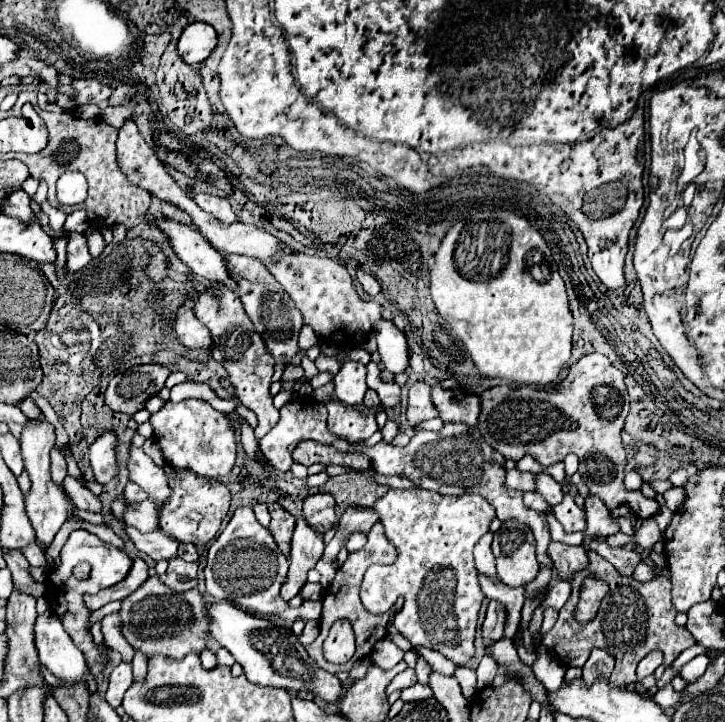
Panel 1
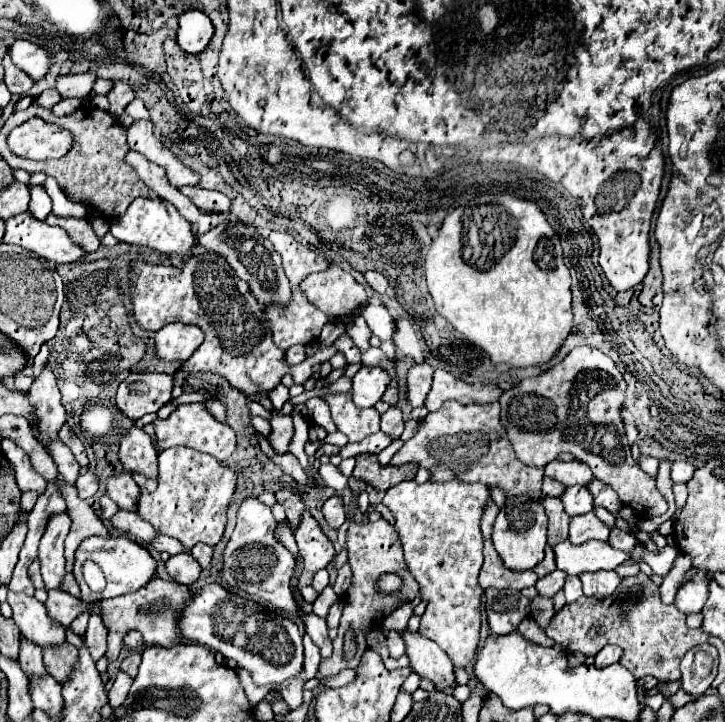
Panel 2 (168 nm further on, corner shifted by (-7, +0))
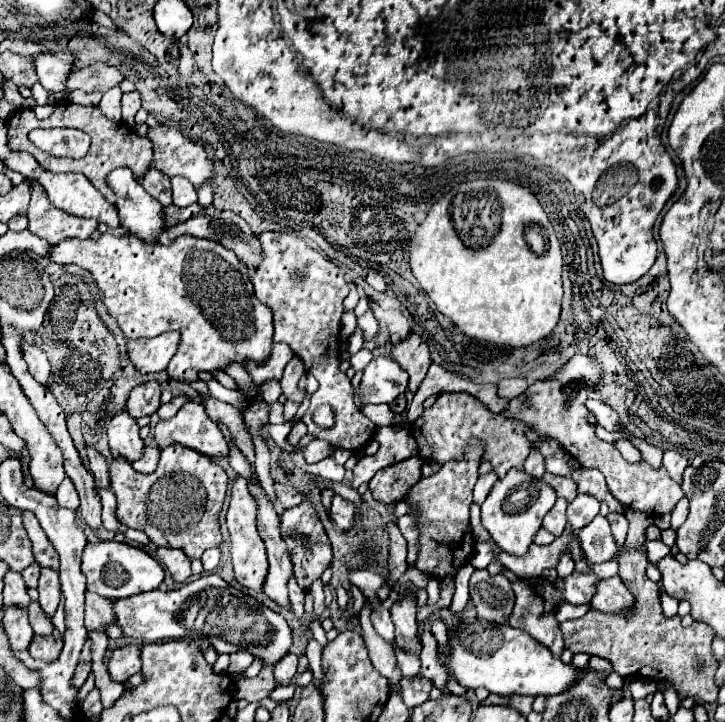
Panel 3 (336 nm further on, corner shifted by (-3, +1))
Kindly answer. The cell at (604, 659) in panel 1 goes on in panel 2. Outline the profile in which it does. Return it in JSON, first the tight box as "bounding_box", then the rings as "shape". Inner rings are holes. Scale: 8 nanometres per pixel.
{"bounding_box":[596,645,622,669],"shape":[[[606,645],[604,649],[598,651],[596,655],[596,667],[602,669],[602,667],[608,667],[612,663],[618,663],[622,657],[622,649],[616,647],[616,645]]]}

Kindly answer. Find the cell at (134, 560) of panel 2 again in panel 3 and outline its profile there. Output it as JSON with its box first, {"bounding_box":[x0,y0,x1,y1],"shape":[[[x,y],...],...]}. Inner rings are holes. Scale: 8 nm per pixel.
{"bounding_box":[82,542,164,598],"shape":[[[114,542],[88,544],[82,556],[82,570],[88,578],[88,590],[104,598],[130,598],[148,590],[156,590],[164,580],[164,568],[144,550],[120,544],[114,548]]]}

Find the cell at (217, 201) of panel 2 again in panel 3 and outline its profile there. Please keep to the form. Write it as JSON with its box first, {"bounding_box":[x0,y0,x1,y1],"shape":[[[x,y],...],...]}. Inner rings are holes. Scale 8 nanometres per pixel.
{"bounding_box":[172,176,198,208],"shape":[[[174,176],[172,178],[172,204],[178,208],[184,208],[184,206],[194,204],[196,200],[198,200],[198,194],[194,186],[186,178]]]}

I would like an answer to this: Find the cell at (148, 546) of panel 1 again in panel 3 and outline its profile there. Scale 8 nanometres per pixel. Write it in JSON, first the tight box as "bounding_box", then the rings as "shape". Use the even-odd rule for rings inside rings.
{"bounding_box":[96,486,120,530],"shape":[[[98,486],[96,492],[102,502],[102,526],[106,530],[120,530],[120,522],[116,520],[116,498],[114,498],[112,490]]]}

